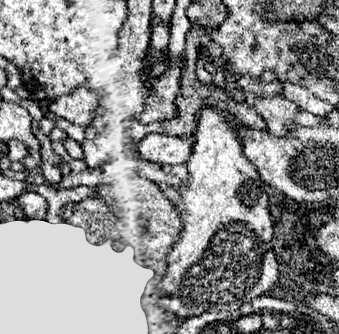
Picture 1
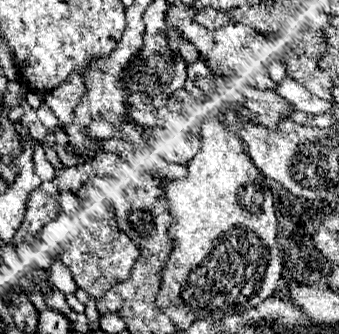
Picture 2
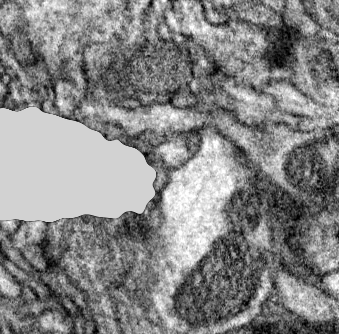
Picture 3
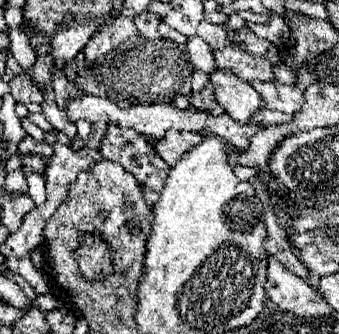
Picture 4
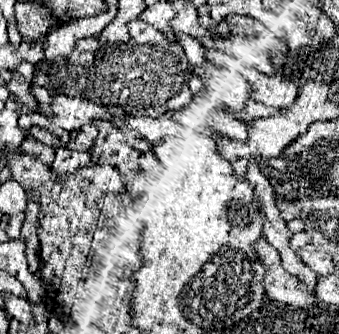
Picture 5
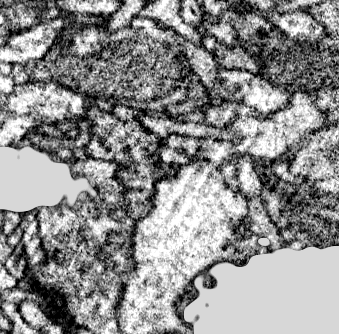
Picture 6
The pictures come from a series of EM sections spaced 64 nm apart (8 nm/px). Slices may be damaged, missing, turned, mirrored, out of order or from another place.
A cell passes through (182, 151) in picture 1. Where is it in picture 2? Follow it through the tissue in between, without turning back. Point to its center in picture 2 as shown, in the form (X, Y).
(181, 149)

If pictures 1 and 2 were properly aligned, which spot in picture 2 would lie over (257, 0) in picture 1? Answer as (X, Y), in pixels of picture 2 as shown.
(254, 8)

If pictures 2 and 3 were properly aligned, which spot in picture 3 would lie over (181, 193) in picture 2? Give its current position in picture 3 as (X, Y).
(177, 197)

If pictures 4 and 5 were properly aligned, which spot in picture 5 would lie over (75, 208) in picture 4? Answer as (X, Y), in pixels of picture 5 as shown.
(72, 213)

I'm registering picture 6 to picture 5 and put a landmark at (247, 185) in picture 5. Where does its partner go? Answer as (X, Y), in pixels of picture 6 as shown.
(244, 190)

